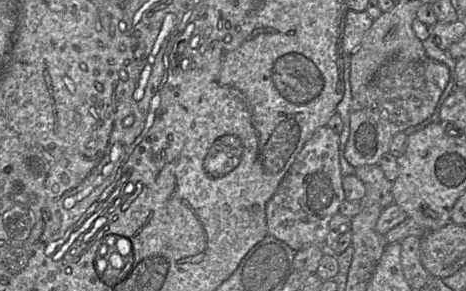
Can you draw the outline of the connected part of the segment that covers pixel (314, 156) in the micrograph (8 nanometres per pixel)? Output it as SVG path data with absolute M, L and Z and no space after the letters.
M327 124L318 128L304 144L275 193L267 202L266 221L268 234L285 242L294 251L314 244L324 246L329 230L329 222L338 212L341 203L345 199L342 177L339 162L339 135Z

